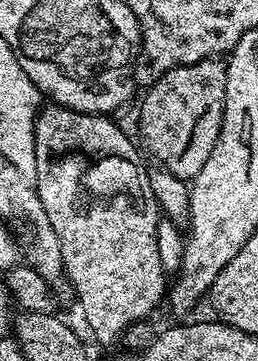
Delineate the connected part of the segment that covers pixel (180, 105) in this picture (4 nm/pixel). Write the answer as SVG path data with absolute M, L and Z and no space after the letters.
M213 58L194 62L193 64L177 64L170 69L158 83L143 93L139 101L141 106L138 134L144 139L143 147L153 156L155 163L161 168L170 170L178 178L191 181L198 175L202 166L206 166L206 158L214 154L214 146L218 142L218 134L222 130L222 118L226 106L226 74L227 63L223 59Z

